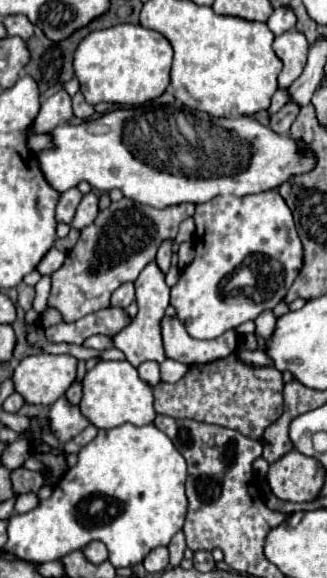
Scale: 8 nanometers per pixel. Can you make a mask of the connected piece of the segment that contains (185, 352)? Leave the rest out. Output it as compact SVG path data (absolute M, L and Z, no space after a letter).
M169 315L161 319L161 333L163 333L165 357L185 365L211 363L215 359L227 357L239 347L239 335L233 329L225 331L217 339L199 341L189 337L189 333L185 331L183 323L177 317L169 317Z

